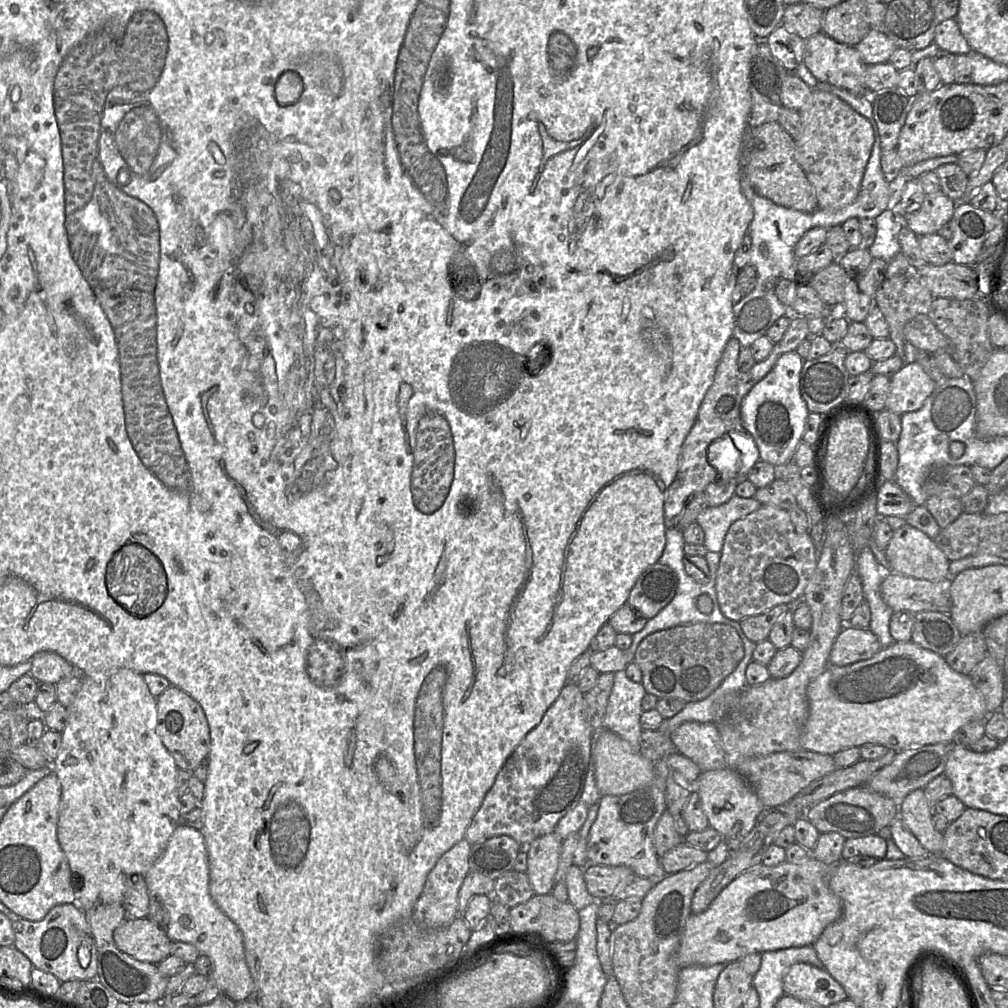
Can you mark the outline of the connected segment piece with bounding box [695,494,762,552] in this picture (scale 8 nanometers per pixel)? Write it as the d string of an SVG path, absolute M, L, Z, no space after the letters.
M734 494L726 503L704 508L695 522L704 532L703 545L708 551L721 552L730 526L762 506L754 497L743 498Z

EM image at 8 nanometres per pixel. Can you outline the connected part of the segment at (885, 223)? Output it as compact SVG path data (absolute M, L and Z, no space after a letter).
M891 208L883 211L876 220L876 237L871 246L868 247L872 258L880 258L889 262L899 252L898 227L900 219Z

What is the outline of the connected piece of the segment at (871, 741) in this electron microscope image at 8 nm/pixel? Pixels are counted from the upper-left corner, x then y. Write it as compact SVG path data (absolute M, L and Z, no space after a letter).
M913 641L893 642L891 645L880 649L868 660L858 661L845 666L829 665L822 674L809 683L806 690L806 696L809 705L809 714L800 738L801 747L805 750L832 756L841 750L851 747L860 748L864 745L882 745L888 750L894 750L898 753L915 747L939 743L953 743L954 736L959 728L968 722L985 721L990 715L986 708L984 697L975 687L969 675L960 674L954 671L948 665L944 657L924 649Z

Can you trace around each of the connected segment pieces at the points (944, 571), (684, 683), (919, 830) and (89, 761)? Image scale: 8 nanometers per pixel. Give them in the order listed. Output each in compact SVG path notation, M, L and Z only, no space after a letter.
M908 523L893 531L884 553L893 573L931 581L950 577L946 555L932 538Z
M720 623L678 625L649 634L639 644L633 662L642 673L642 685L658 699L679 699L686 703L708 697L731 674L744 656L737 631Z
M924 789L912 791L899 802L899 817L901 817L910 832L916 837L927 853L940 855L943 848L943 833L935 829L932 816L933 808L925 797Z
M127 668L80 675L82 676L82 686L71 705L66 707L68 722L61 732L62 743L59 753L52 761L50 768L58 777L62 787L57 838L68 860L70 870L83 876L84 886L76 895L76 905L86 912L99 904L122 904L125 890L132 884L132 876L145 876L163 855L174 830L180 824L180 810L176 784L178 767L158 736L157 702L156 698L150 693L143 675Z

